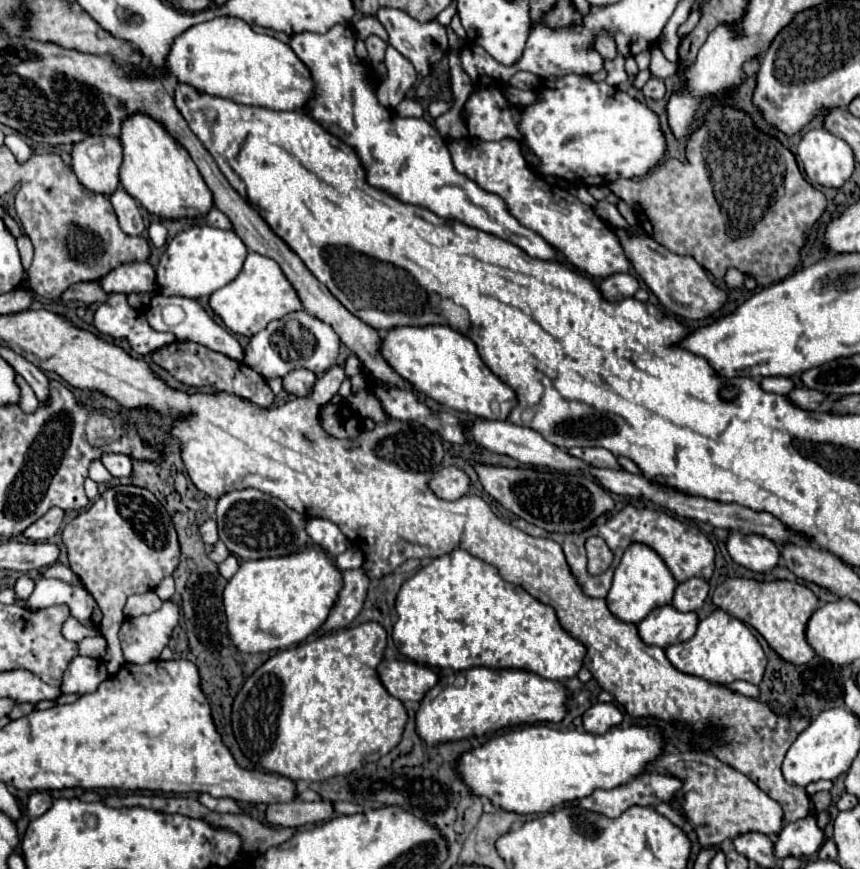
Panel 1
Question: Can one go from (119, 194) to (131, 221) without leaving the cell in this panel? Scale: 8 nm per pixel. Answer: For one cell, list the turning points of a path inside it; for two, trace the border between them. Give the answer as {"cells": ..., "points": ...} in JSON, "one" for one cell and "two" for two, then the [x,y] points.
{"cells":"one","points":[[119,210]]}

